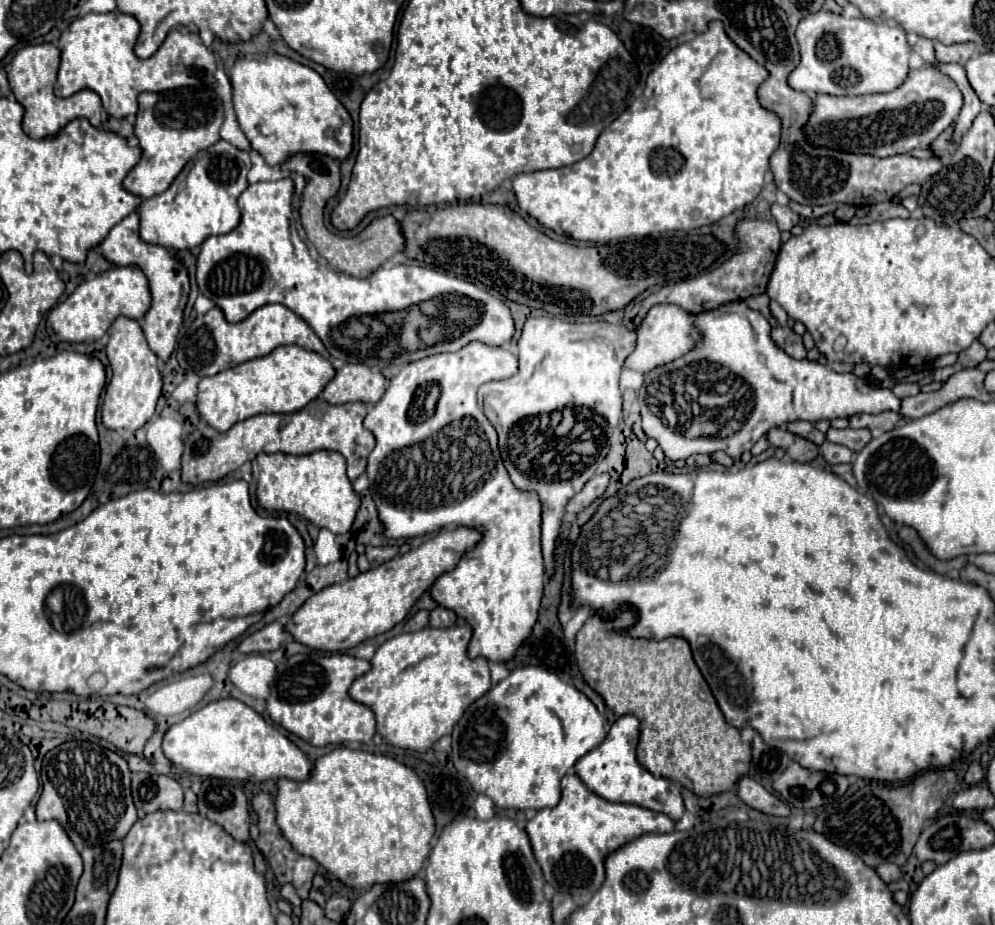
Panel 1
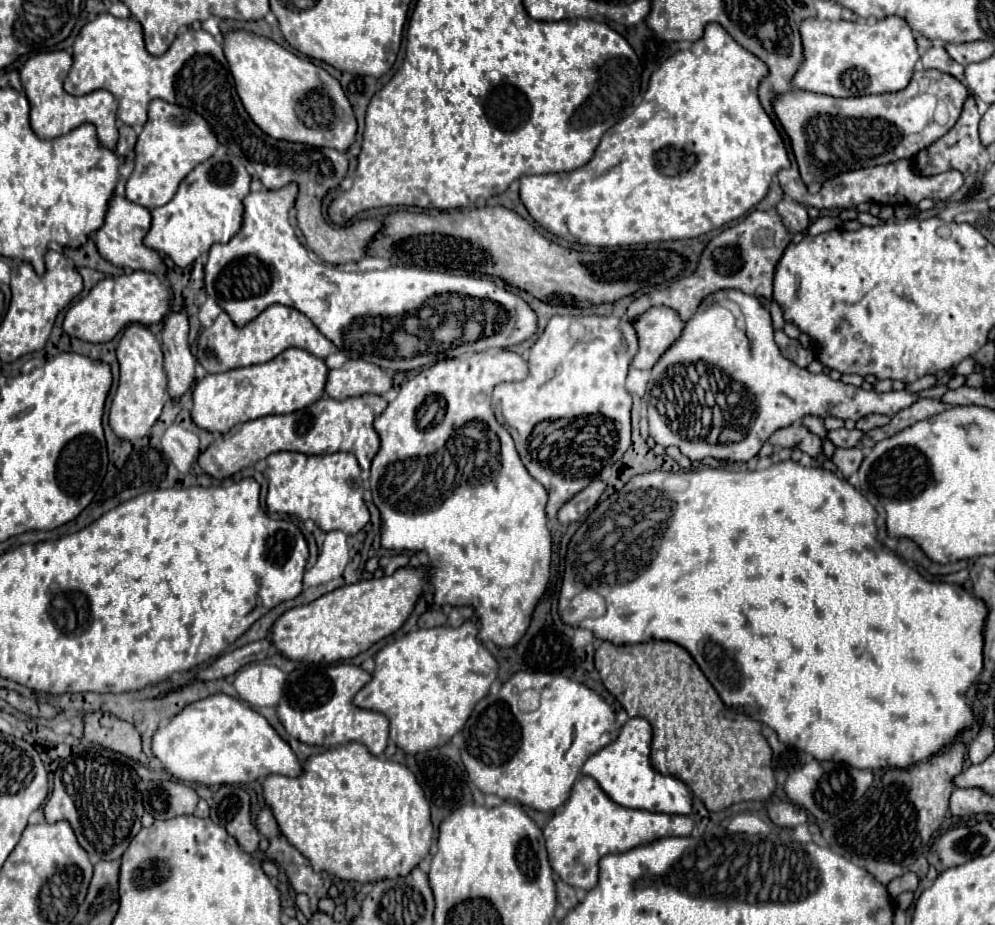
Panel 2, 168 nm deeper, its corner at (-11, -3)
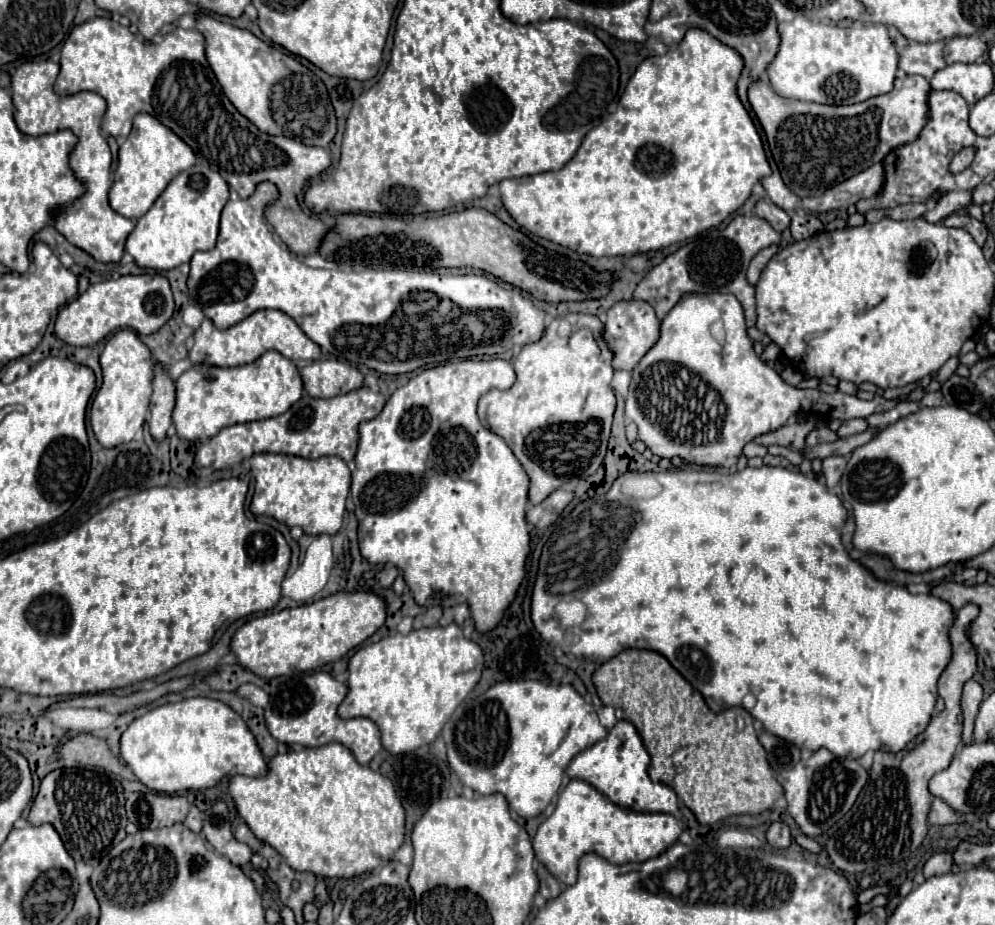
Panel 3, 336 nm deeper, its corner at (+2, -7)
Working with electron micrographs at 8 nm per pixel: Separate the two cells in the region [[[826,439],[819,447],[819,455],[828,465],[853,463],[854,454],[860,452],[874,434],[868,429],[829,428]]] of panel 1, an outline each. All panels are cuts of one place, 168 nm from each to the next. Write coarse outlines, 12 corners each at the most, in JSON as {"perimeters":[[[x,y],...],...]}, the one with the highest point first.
{"perimeters":[[[829,428],[826,439],[856,454],[874,434],[868,429]],[[825,439],[819,455],[828,465],[853,463],[852,450]]]}

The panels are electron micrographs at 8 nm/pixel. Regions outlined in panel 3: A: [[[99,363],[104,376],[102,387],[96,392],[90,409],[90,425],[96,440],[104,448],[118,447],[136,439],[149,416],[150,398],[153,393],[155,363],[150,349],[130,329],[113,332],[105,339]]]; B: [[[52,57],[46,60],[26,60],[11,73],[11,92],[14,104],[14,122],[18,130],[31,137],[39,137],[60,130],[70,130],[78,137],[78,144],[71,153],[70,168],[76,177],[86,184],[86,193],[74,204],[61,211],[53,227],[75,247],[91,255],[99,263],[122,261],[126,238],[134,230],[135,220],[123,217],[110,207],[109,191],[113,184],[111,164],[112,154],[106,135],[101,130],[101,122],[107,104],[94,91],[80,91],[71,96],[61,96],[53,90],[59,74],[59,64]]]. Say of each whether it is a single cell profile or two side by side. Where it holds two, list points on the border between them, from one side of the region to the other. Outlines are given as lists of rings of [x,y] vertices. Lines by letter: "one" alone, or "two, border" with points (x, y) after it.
A: one
B: one

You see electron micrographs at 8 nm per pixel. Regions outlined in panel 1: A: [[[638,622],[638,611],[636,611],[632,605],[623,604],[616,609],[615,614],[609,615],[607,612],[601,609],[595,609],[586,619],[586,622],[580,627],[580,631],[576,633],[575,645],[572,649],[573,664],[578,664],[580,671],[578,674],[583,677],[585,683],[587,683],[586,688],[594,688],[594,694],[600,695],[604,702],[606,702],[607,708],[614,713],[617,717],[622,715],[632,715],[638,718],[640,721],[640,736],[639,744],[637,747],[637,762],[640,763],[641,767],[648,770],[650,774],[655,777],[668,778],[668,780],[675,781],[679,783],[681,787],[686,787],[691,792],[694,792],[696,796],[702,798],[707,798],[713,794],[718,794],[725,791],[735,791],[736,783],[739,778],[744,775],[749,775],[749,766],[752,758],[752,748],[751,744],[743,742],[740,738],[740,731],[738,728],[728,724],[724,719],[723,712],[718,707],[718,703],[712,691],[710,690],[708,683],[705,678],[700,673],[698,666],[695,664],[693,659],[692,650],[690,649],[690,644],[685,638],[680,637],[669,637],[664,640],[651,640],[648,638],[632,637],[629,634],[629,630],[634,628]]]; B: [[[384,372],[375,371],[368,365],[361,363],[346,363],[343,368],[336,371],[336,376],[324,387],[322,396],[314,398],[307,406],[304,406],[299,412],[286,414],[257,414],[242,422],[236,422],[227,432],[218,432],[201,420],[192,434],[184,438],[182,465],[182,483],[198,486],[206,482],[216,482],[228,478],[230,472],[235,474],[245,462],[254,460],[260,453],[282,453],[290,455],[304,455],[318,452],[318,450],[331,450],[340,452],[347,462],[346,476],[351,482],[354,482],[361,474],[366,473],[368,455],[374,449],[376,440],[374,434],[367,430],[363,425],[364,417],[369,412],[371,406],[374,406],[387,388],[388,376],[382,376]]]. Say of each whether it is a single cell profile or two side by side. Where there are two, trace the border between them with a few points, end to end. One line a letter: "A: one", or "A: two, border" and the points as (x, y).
A: one
B: two, border (322, 397), (333, 404), (361, 401), (369, 408)

